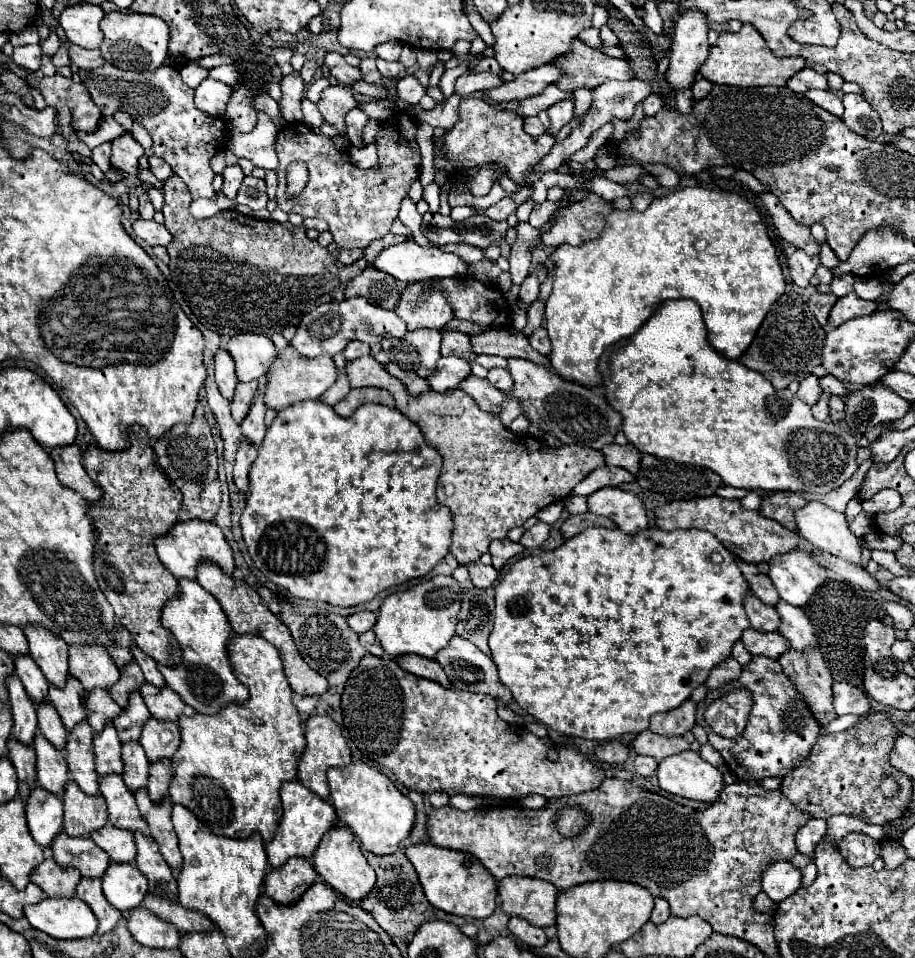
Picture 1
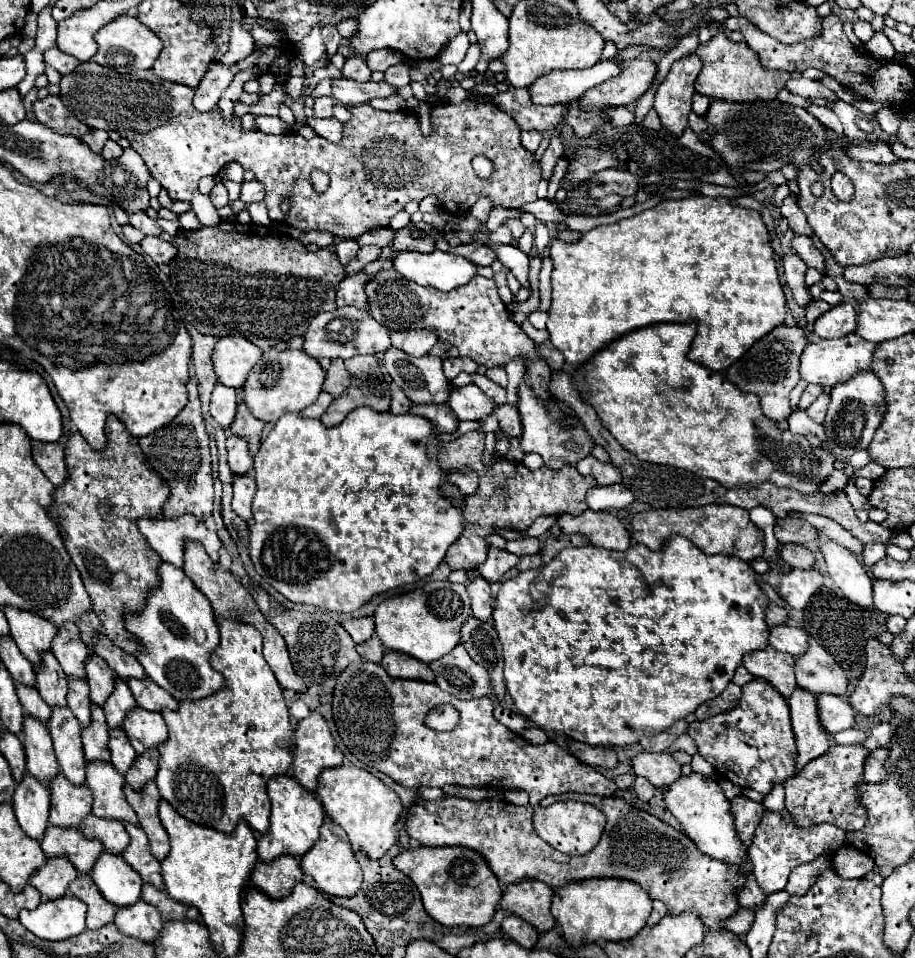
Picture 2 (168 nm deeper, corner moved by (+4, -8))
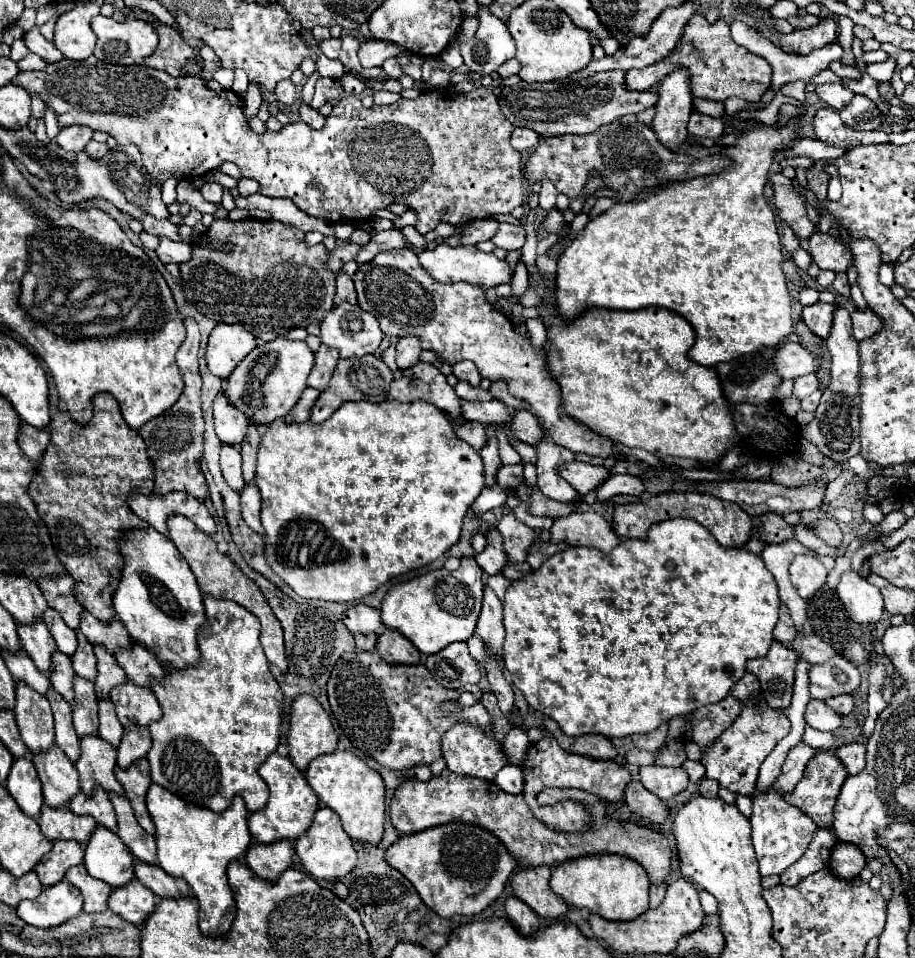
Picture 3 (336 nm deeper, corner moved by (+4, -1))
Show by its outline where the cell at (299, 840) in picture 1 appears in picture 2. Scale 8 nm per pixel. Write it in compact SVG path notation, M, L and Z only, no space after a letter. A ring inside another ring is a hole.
M287 774L273 776L273 780L267 782L267 794L271 800L271 818L269 818L271 824L269 824L269 830L257 838L259 858L265 862L285 854L301 858L319 838L319 828L325 818L325 812L321 802L317 800L317 794L303 788L293 776L287 776Z

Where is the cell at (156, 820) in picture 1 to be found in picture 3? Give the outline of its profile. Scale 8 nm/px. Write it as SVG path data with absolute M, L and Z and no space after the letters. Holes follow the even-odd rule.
M139 759L135 761L129 769L121 769L115 767L115 777L117 781L123 785L127 799L131 801L131 807L135 811L135 817L139 821L139 825L155 835L155 823L151 821L151 815L147 813L147 805L145 805L145 797L147 797L147 789L153 783L151 781L151 769L149 769L149 761L147 759Z

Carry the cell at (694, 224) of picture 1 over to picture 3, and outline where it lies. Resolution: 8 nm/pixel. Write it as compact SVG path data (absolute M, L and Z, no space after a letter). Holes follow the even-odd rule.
M799 117L791 119L783 127L761 125L757 129L749 129L743 137L737 139L735 145L725 147L721 151L723 155L729 155L733 161L741 161L741 165L733 165L719 175L705 175L705 177L691 179L687 183L673 183L639 203L617 203L609 211L601 213L599 217L593 217L585 225L585 229L575 237L575 241L567 247L567 251L561 255L561 259L557 261L557 311L559 311L561 319L573 321L591 307L613 309L613 311L637 311L637 309L647 309L647 307L665 307L669 311L675 311L681 317L685 317L693 325L697 339L695 339L695 345L689 349L689 359L693 359L695 363L705 365L705 367L713 367L715 363L731 361L739 355L757 351L763 345L767 345L767 347L779 345L793 331L791 299L789 299L789 291L787 291L787 279L781 271L783 249L781 249L781 241L779 241L779 233L777 233L775 213L763 195L763 187L769 181L769 167L773 163L775 153L785 149L789 145L789 141L793 141L797 137L797 129L799 129Z

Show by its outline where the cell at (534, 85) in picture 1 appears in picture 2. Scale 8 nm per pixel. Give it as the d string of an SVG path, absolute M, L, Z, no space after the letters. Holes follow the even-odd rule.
M615 56L605 62L597 62L587 70L555 70L535 80L529 88L535 104L569 104L581 98L589 88L603 84L605 80L621 74L623 58Z

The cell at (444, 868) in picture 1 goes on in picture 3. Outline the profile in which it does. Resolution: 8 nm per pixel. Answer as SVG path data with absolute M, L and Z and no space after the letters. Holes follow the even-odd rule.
M449 823L403 835L385 851L385 859L415 885L423 903L445 919L455 913L471 917L487 909L503 893L515 869L515 859L497 837L465 823Z

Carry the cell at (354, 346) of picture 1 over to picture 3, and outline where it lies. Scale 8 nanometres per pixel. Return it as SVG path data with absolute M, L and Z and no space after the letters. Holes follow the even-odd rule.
M363 355L363 357L355 357L355 359L339 359L337 369L331 377L331 383L327 387L327 391L321 393L321 397L317 399L317 405L311 411L311 419L313 423L323 423L327 421L345 401L371 401L371 403L381 403L387 399L387 389L391 387L393 381L393 373L391 369L375 355Z

